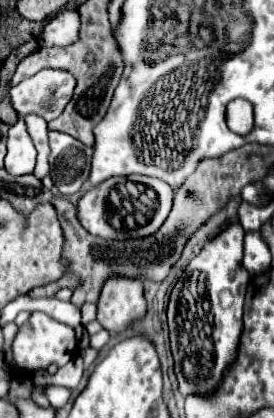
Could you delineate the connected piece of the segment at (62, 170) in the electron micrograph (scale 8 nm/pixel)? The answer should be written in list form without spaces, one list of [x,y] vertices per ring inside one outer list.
[[[49,131],[51,143],[51,177],[61,195],[73,195],[89,179],[93,149],[83,145],[79,139]]]

